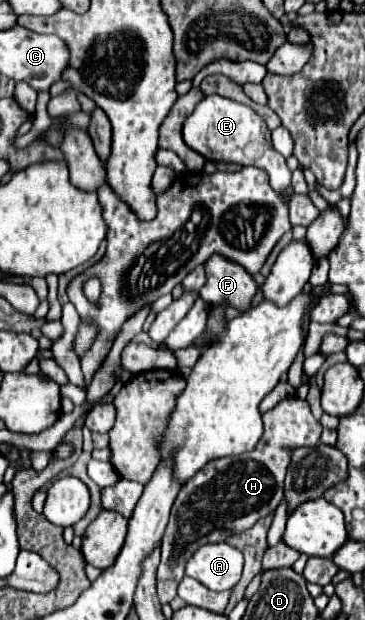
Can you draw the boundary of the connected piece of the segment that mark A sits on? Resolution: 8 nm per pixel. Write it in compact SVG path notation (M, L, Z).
M227 542L205 544L195 550L185 566L185 576L199 580L209 590L231 590L243 570L243 554Z

